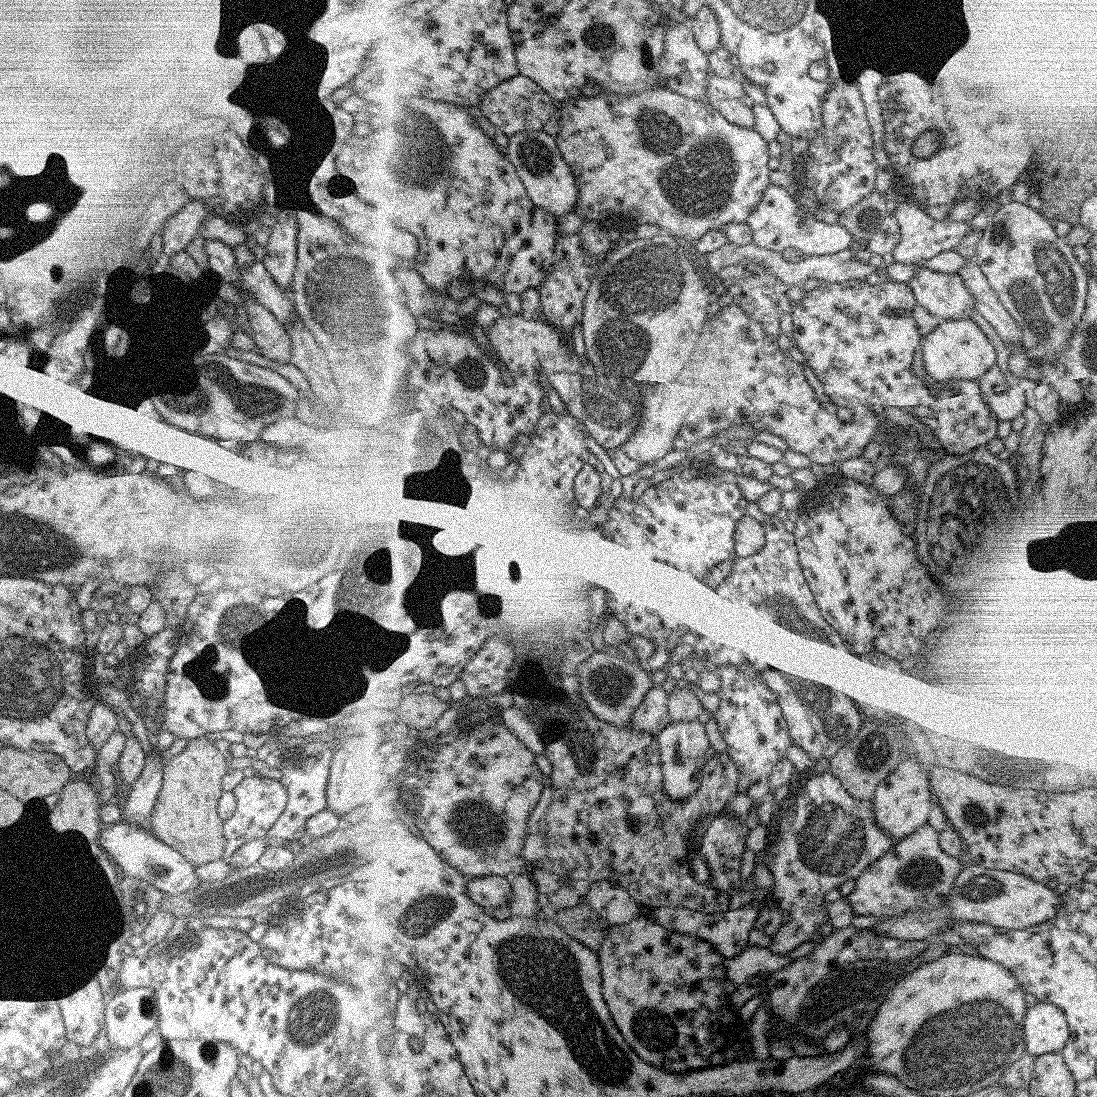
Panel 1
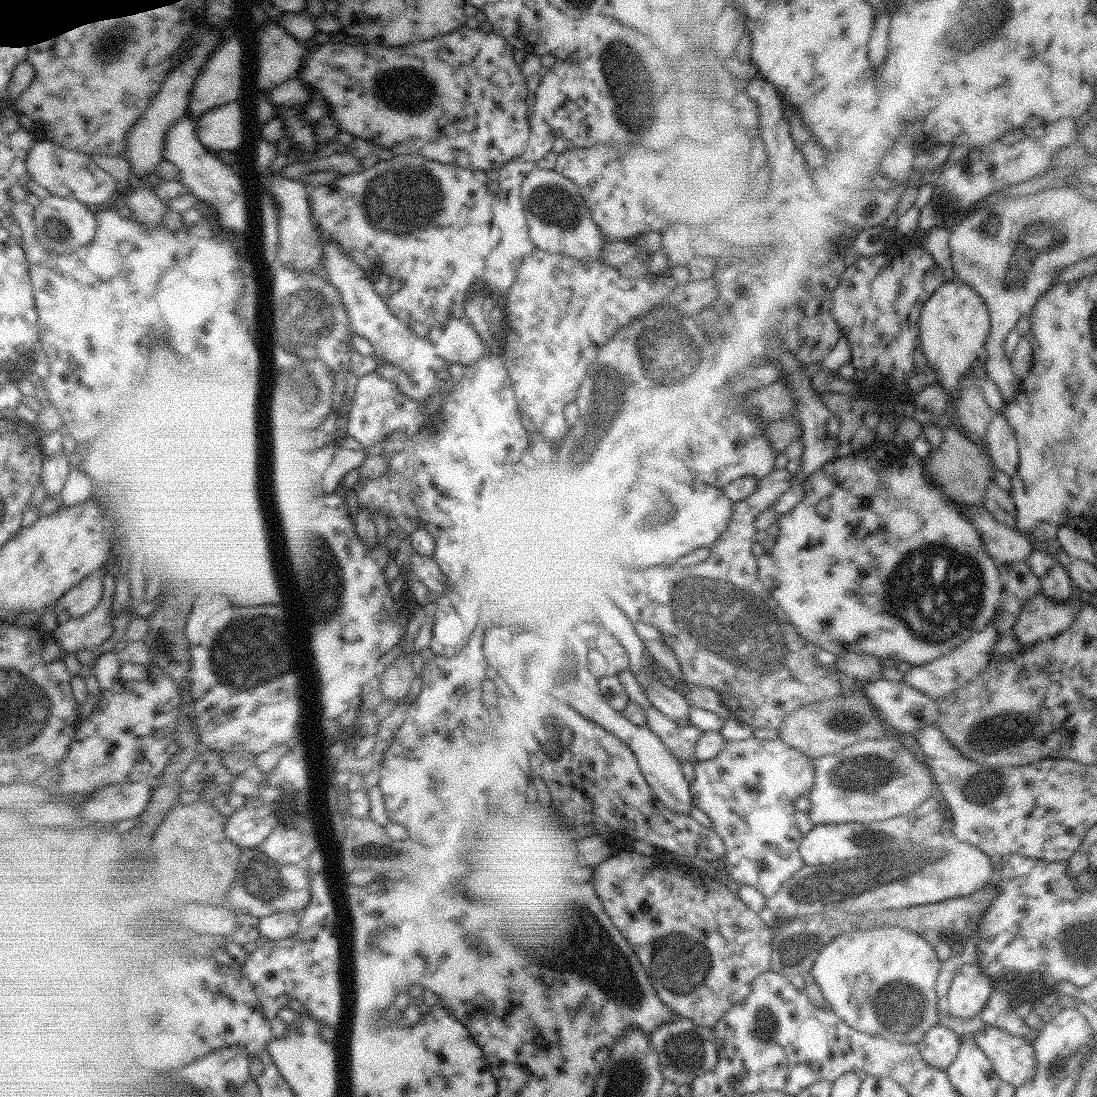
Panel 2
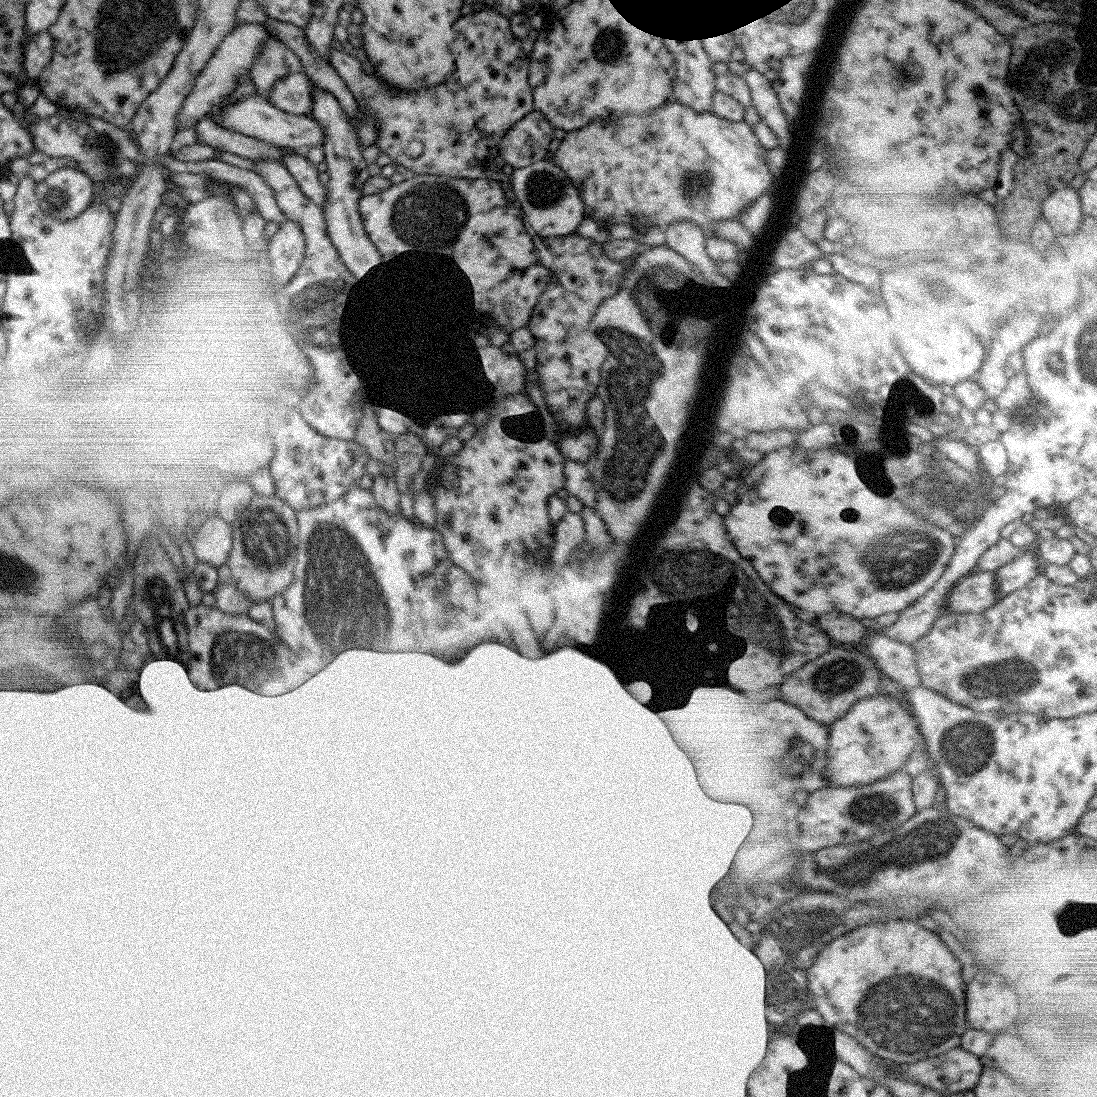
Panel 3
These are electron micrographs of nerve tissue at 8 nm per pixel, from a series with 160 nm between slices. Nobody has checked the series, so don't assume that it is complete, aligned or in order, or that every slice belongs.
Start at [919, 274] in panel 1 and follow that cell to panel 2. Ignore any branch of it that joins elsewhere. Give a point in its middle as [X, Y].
[1013, 252]

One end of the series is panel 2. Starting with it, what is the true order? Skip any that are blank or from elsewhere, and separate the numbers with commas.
2, 3, 1

